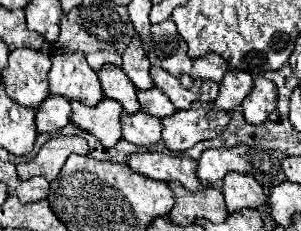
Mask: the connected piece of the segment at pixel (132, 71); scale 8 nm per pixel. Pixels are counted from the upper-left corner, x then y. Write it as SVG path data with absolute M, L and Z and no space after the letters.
M135 36L133 42L127 46L127 50L123 54L121 68L129 76L129 80L135 84L135 88L139 88L139 90L153 88L153 80L149 76L149 60L145 56L139 36Z

